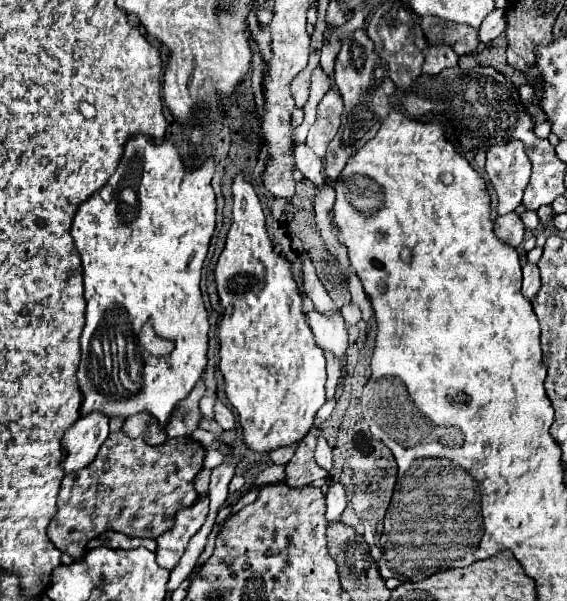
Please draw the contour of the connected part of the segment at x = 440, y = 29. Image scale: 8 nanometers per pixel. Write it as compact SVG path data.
M424 16L420 22L428 44L450 44L450 48L454 48L454 52L458 56L464 54L472 54L476 52L480 38L478 38L478 30L466 26L466 24L456 24L456 22L448 22L436 16Z

